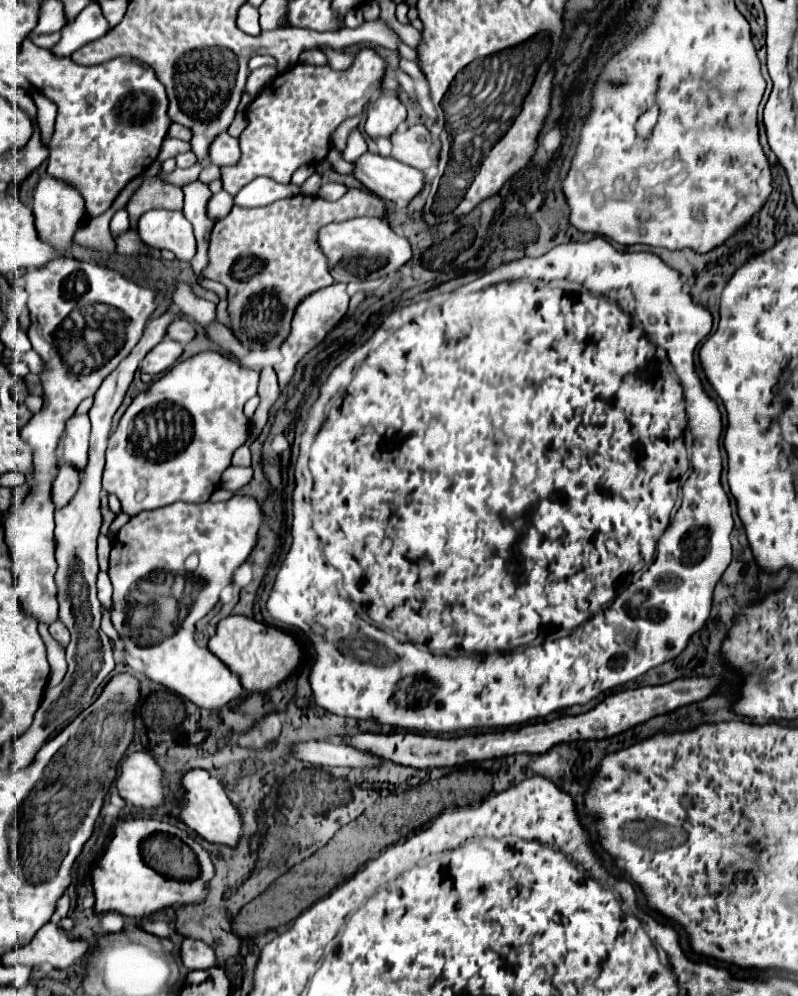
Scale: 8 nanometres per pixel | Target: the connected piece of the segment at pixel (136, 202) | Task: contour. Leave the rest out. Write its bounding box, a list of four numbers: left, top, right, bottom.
[126,176,184,226]

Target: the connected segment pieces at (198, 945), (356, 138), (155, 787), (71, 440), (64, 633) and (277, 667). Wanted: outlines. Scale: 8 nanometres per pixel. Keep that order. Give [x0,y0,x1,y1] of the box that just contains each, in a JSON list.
[[180,938,216,970],[344,130,366,162],[116,752,164,808],[64,414,90,470],[50,622,70,648],[208,616,302,692]]

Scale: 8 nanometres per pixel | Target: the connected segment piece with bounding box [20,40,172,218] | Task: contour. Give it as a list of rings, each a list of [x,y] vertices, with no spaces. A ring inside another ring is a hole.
[[[24,40],[20,48],[20,72],[36,90],[40,90],[58,106],[54,134],[48,142],[48,174],[74,186],[80,192],[88,216],[94,218],[104,214],[122,192],[122,188],[158,158],[162,140],[166,138],[172,124],[166,114],[168,98],[164,86],[150,66],[142,66],[142,62],[134,58],[120,56],[96,66],[80,66],[68,56],[62,58],[46,48],[38,48],[36,44],[32,44],[32,40]]]

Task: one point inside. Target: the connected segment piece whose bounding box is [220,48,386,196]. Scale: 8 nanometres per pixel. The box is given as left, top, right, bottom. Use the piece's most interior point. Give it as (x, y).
(290, 122)

